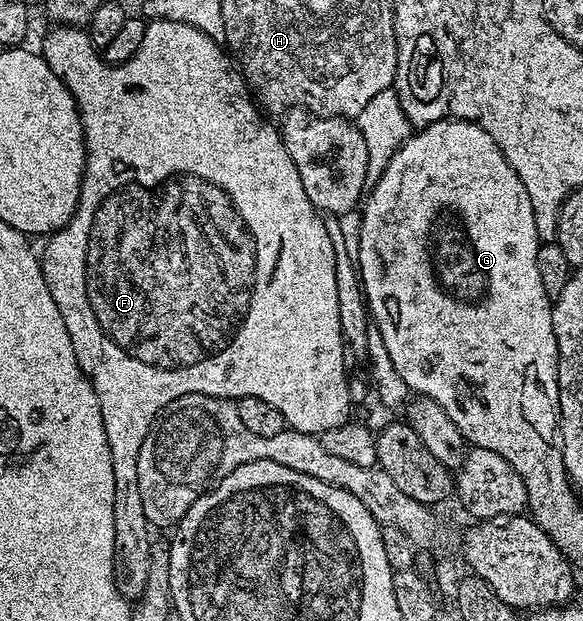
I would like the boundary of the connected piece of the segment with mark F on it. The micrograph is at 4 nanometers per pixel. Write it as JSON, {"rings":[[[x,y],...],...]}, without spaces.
{"rings":[[[154,19],[147,24],[144,43],[140,43],[140,51],[136,51],[136,55],[121,63],[107,63],[92,45],[89,32],[83,28],[59,25],[52,28],[51,33],[43,39],[40,52],[48,67],[52,67],[55,75],[68,87],[78,105],[86,140],[86,174],[82,177],[82,194],[72,219],[65,227],[45,238],[46,250],[41,250],[40,260],[48,291],[72,339],[78,366],[94,388],[100,406],[100,425],[108,450],[108,468],[116,483],[112,503],[112,527],[116,531],[114,578],[122,600],[134,603],[141,597],[144,583],[148,583],[152,540],[152,526],[144,515],[144,503],[140,500],[138,456],[142,440],[150,433],[150,426],[159,420],[160,414],[176,399],[193,393],[227,399],[264,399],[264,403],[272,403],[272,407],[284,415],[289,428],[315,435],[345,425],[351,416],[350,377],[346,373],[348,350],[342,339],[340,310],[336,304],[336,251],[332,251],[332,239],[328,239],[328,227],[323,214],[315,209],[312,199],[308,199],[304,191],[304,183],[300,183],[300,171],[296,171],[296,163],[292,163],[292,155],[288,155],[288,147],[284,147],[281,132],[275,126],[273,129],[258,114],[259,106],[250,86],[246,84],[246,78],[242,76],[231,54],[219,42],[188,23]]]}

